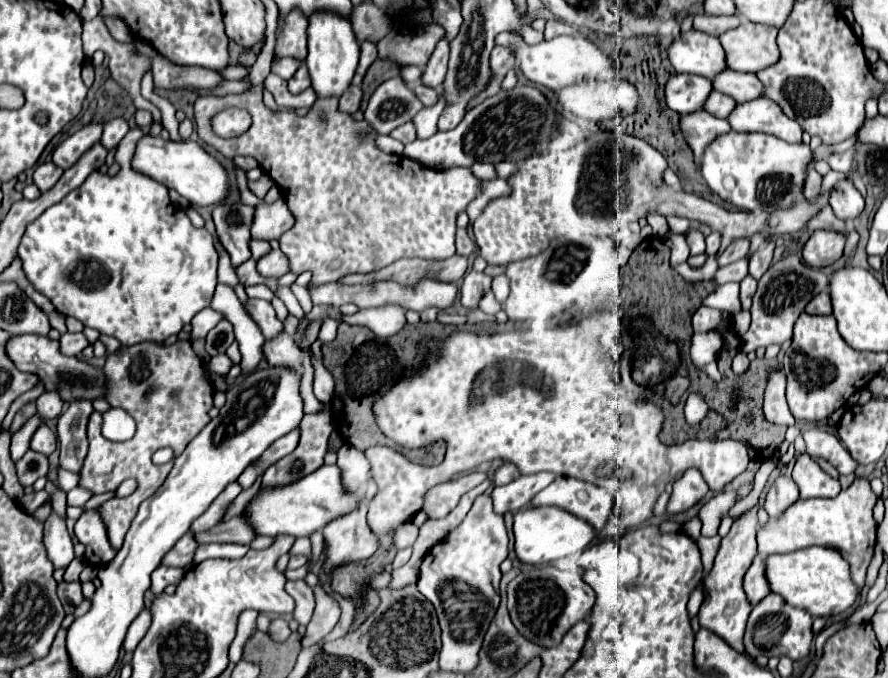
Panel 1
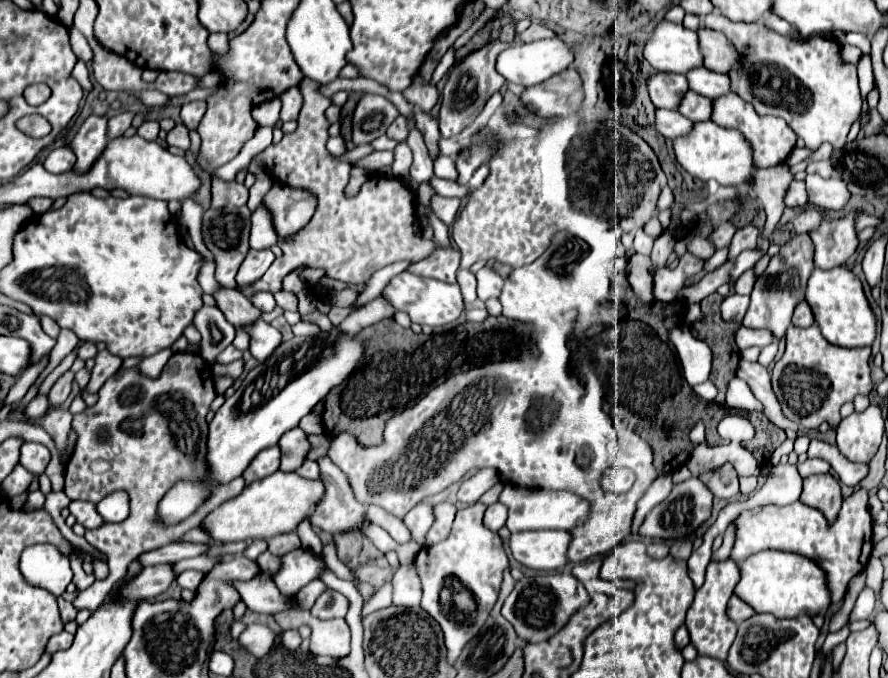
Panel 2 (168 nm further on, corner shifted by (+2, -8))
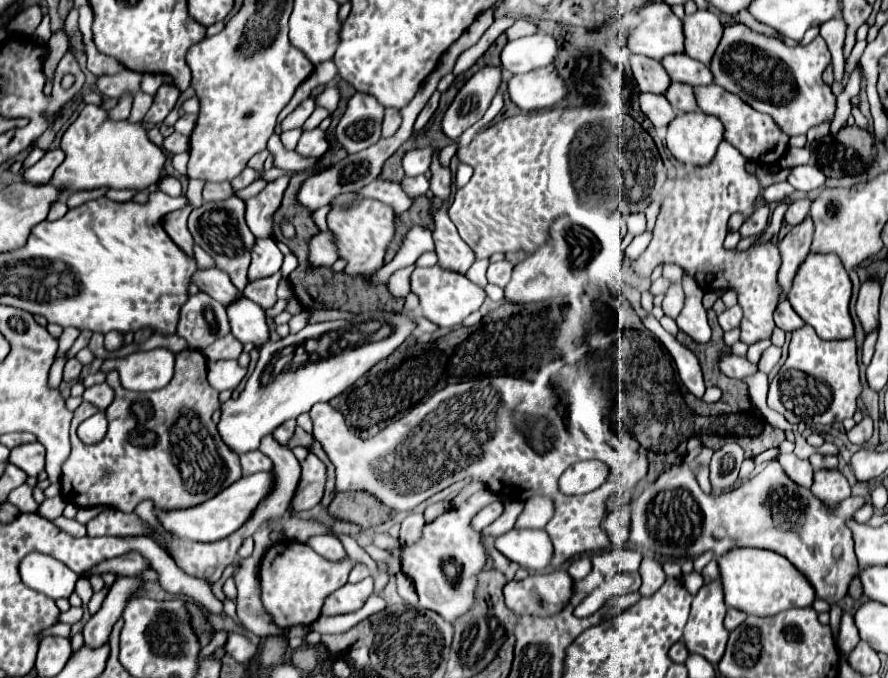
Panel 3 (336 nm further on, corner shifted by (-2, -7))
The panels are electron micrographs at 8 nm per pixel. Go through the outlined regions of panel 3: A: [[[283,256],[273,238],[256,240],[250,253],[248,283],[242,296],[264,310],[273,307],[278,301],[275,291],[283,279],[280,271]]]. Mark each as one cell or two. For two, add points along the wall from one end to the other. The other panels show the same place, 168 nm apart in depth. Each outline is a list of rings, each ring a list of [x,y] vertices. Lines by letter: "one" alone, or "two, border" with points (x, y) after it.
A: two, border (279, 270), (267, 276), (248, 281)

